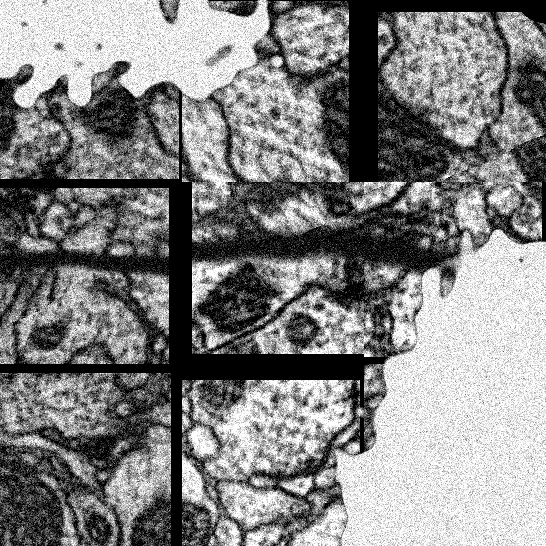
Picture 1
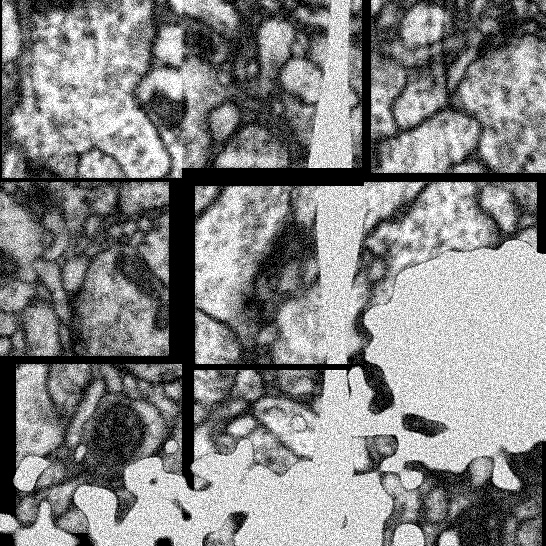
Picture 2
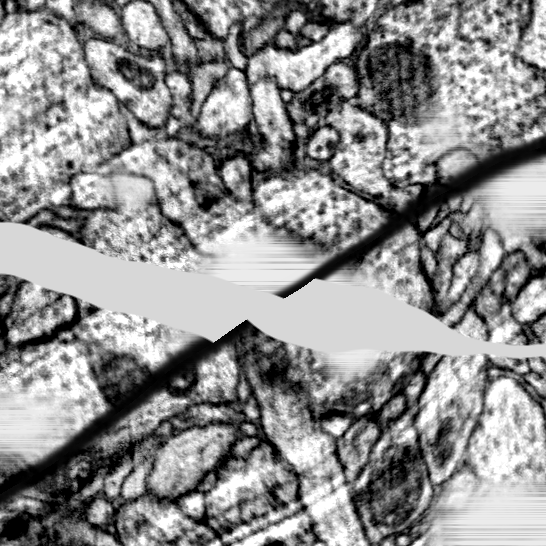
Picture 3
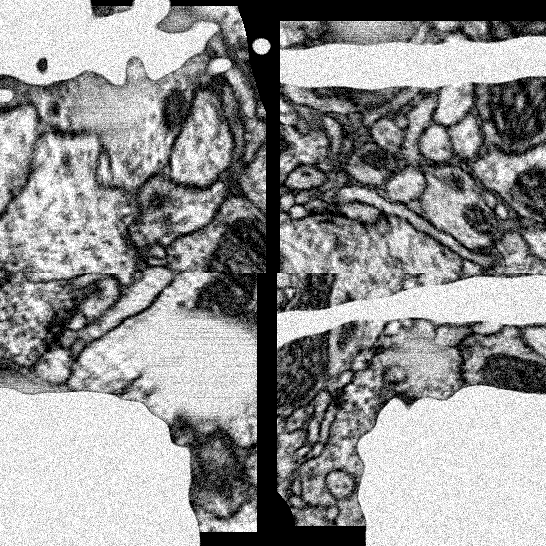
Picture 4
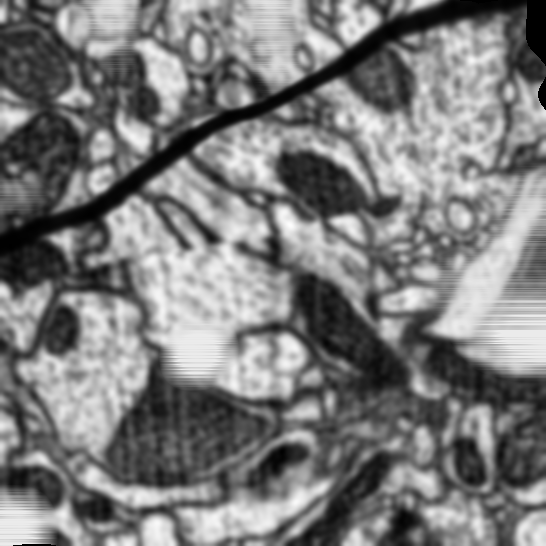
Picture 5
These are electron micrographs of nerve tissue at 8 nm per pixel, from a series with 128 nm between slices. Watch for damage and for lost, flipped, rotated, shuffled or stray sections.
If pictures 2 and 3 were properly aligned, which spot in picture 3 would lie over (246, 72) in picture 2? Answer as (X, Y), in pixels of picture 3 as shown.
(296, 103)

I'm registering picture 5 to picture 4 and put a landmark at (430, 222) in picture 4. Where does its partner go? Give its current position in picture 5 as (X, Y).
(179, 63)

